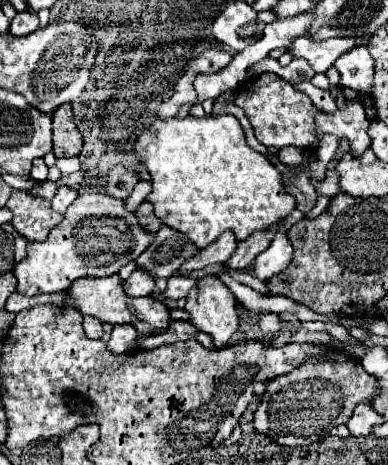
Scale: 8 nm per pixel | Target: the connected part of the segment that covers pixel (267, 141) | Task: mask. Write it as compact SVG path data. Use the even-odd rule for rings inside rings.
M266 72L260 76L248 78L246 84L242 84L240 90L236 92L234 104L244 110L246 118L252 124L256 140L268 148L280 150L284 146L296 146L296 148L304 148L308 152L316 152L320 148L322 136L332 134L338 140L348 138L350 152L358 158L372 144L372 138L368 134L370 122L368 122L364 106L358 98L346 100L346 104L342 108L336 108L334 114L326 114L326 112L318 110L306 94L298 92L290 82L282 80L276 74Z

